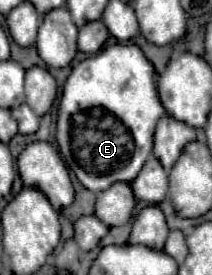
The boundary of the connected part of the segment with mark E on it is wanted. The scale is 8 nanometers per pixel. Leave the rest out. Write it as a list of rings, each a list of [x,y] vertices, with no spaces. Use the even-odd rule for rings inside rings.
[[[126,43],[110,45],[102,49],[98,55],[78,63],[64,83],[58,107],[58,133],[56,133],[60,155],[64,163],[74,171],[78,181],[90,191],[104,191],[118,181],[130,183],[136,179],[142,165],[152,153],[152,137],[156,121],[162,115],[164,107],[156,91],[154,65],[146,59],[146,55],[138,45]]]

